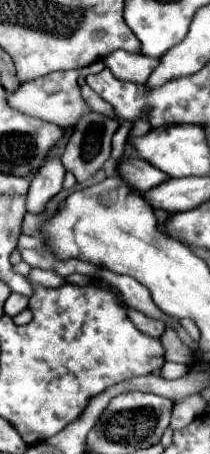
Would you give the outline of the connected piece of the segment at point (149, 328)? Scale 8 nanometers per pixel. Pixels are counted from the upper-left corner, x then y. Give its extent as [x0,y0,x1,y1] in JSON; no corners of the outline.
[126,307,164,337]

